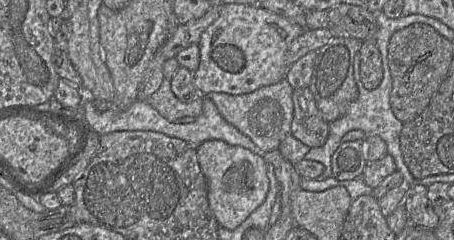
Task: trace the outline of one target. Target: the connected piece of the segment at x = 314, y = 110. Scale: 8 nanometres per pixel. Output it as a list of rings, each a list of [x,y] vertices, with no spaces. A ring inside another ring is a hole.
[[[310,88],[294,89],[292,99],[294,114],[290,134],[310,148],[323,146],[329,123],[323,119]]]

